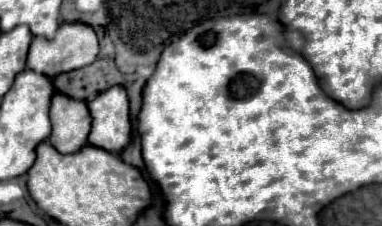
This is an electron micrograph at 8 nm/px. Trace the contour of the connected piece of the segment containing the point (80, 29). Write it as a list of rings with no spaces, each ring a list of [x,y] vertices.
[[[60,24],[58,32],[52,40],[46,40],[42,36],[32,40],[30,50],[28,50],[28,58],[26,58],[26,68],[40,72],[48,78],[54,78],[58,74],[78,70],[82,66],[92,64],[96,60],[96,56],[98,56],[98,38],[90,26],[86,26],[86,24]]]

